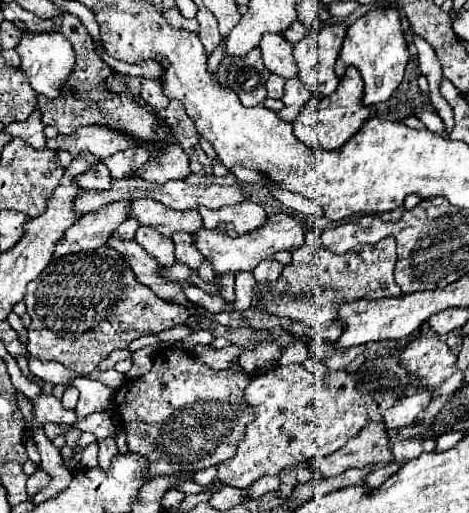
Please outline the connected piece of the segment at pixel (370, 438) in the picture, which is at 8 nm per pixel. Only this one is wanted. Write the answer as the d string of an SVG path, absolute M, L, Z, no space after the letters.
M369 422L357 436L349 438L347 444L321 458L321 460L311 460L309 466L315 468L317 472L321 472L321 476L329 478L329 476L337 476L341 472L345 472L347 468L365 468L365 466L375 466L377 456L381 458L381 454L373 454L377 450L383 450L387 446L387 436L385 436L385 426L381 422Z

